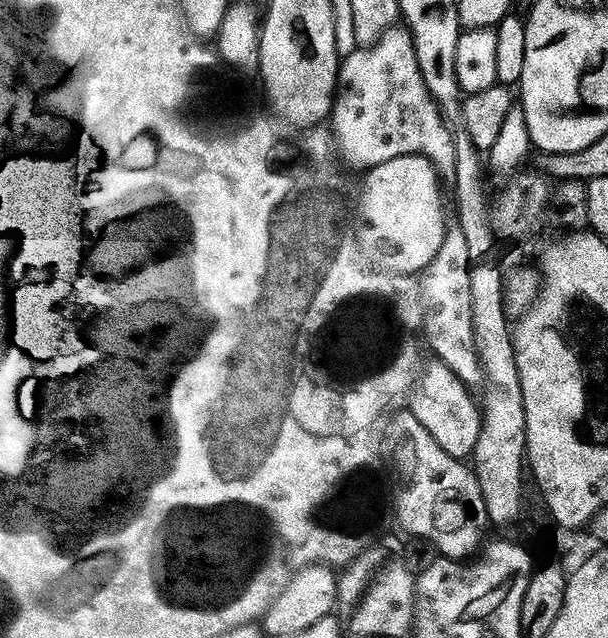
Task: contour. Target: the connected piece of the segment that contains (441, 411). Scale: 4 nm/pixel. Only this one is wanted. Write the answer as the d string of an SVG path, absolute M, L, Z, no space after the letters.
M442 361L429 362L422 368L420 380L417 383L413 396L410 398L409 413L433 437L436 443L451 456L464 460L468 458L481 436L482 410L471 397L472 392L464 384L457 372Z

